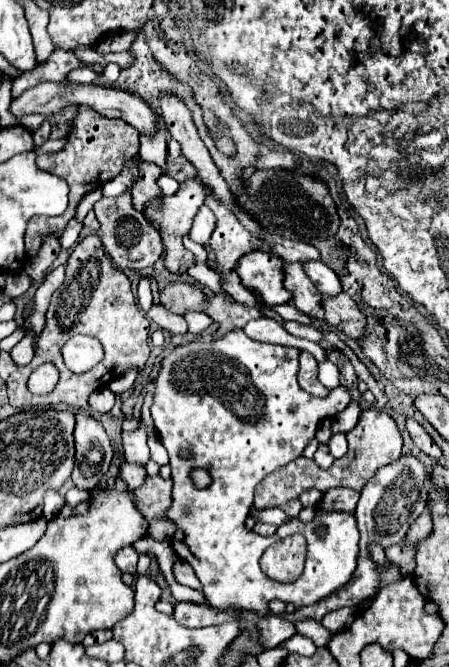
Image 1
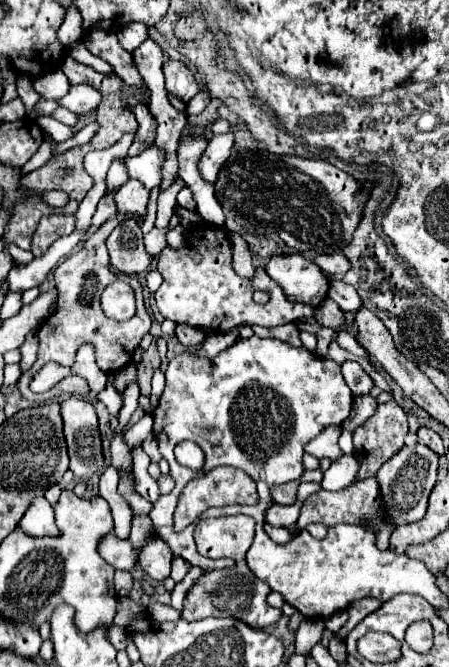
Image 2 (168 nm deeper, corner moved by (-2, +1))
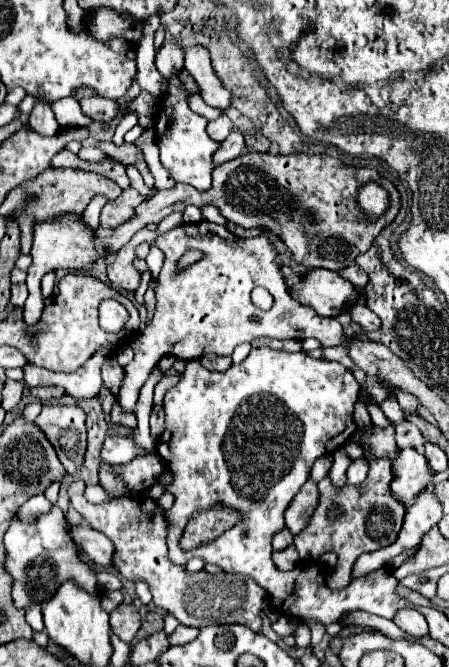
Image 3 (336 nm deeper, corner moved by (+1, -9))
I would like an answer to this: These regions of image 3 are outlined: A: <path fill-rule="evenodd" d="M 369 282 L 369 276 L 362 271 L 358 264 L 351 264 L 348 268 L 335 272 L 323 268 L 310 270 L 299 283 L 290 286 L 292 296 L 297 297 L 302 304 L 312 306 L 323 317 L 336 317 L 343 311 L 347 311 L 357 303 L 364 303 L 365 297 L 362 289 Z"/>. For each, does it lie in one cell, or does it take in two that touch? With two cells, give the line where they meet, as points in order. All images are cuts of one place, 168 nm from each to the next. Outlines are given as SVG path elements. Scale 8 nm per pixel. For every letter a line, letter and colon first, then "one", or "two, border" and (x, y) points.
A: two, border (337, 273), (349, 280), (361, 289)

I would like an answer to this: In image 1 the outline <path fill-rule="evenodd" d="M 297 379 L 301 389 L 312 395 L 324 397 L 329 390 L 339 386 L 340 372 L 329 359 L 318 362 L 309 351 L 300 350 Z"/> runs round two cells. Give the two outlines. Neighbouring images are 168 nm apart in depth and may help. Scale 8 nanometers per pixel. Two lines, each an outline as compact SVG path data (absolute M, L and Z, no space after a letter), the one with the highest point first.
M300 350L299 373L297 376L301 389L315 395L324 397L329 392L328 388L318 379L318 361L309 351Z
M324 359L324 361L318 362L318 368L318 379L328 388L328 390L332 390L339 386L340 372L332 361Z

